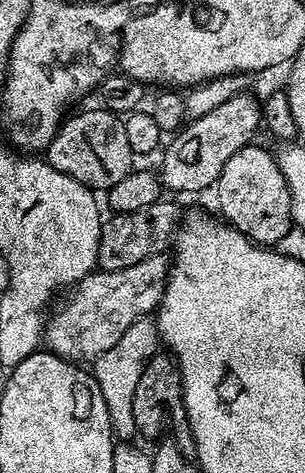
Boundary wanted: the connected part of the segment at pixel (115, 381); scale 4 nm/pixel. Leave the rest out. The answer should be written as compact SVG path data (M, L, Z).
M151 317L139 318L126 333L122 340L114 344L114 348L106 348L94 360L94 377L102 396L106 400L106 408L110 412L112 432L117 439L132 440L138 431L134 420L134 388L138 388L138 380L146 369L148 361L157 354L161 345L160 332L156 329L155 321Z

